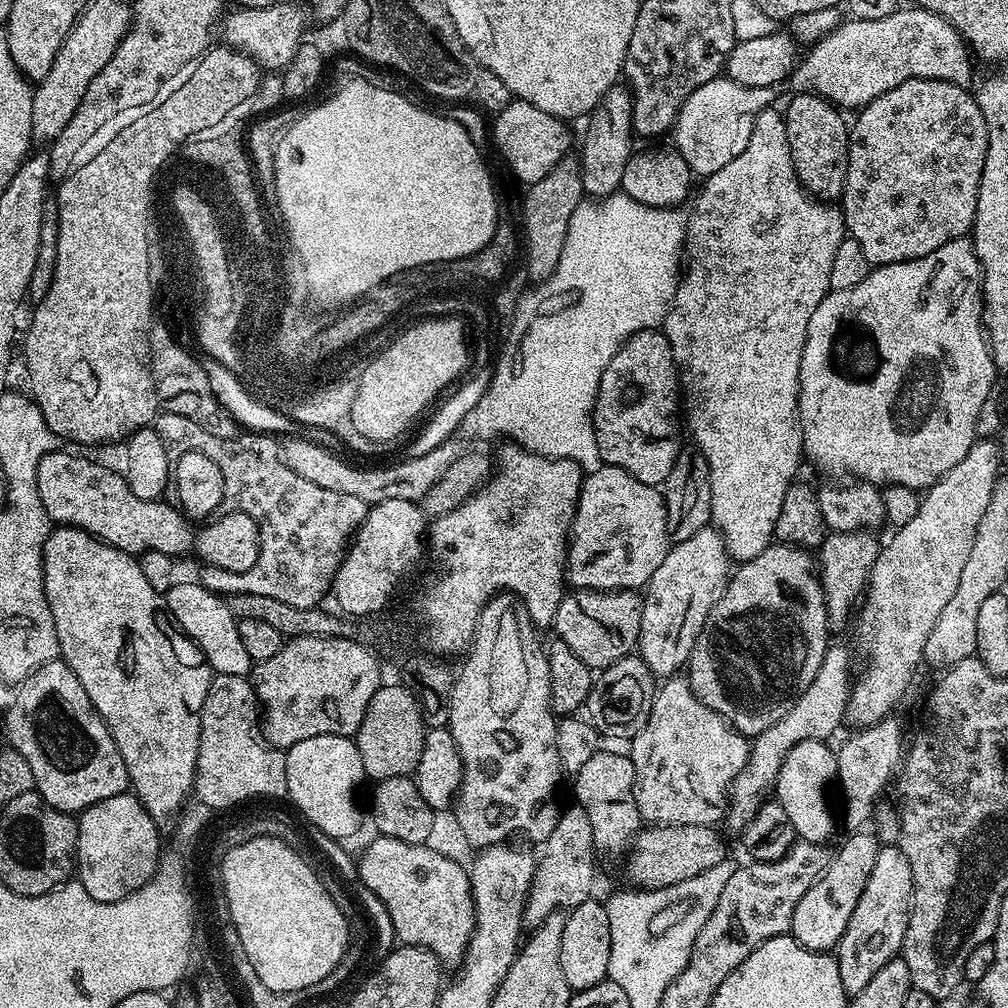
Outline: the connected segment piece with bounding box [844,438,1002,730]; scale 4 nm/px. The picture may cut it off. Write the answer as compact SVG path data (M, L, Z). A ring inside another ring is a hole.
M980 438L972 445L972 449L966 454L966 458L962 458L962 462L958 462L958 466L954 466L954 470L950 470L941 480L937 480L931 488L923 493L920 505L918 506L918 514L914 514L914 519L906 522L906 526L895 529L891 534L892 541L889 544L885 543L881 547L878 558L874 562L871 574L868 575L868 583L866 585L866 595L862 600L862 608L864 604L864 625L861 626L860 632L864 635L864 652L868 655L868 665L864 668L864 673L859 673L858 679L852 685L852 693L848 699L846 706L845 721L853 729L859 730L870 726L874 722L883 720L885 716L893 711L892 707L899 702L904 696L904 691L912 684L912 679L916 676L916 663L921 663L924 660L924 647L927 639L930 638L931 631L935 628L935 623L938 622L938 616L946 607L946 602L954 596L954 592L958 587L958 581L961 579L962 570L965 569L966 558L970 555L970 550L974 545L975 532L978 530L978 524L982 520L982 516L986 513L986 508L990 503L990 498L993 490L995 490L998 477L1001 475L1002 461L1000 459L1000 446L995 439Z

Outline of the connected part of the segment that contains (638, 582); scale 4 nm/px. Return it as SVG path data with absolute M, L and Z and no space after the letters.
M604 464L583 477L572 531L568 533L566 580L573 589L593 592L643 589L654 570L662 566L662 558L666 558L669 547L666 506L659 487L638 482L634 474L613 464Z

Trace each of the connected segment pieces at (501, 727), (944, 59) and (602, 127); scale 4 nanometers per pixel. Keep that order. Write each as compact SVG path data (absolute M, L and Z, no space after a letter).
M501 592L493 596L488 601L488 605L480 612L480 621L476 623L476 635L473 636L472 643L463 657L463 659L465 658L464 665L458 668L458 675L452 681L452 699L448 706L448 723L446 726L452 732L452 737L458 746L460 757L464 763L464 777L454 801L456 824L460 827L461 834L470 843L476 844L477 849L487 848L489 844L503 844L513 838L520 838L516 836L525 836L528 840L543 842L554 830L562 811L562 804L556 801L556 787L560 784L560 776L562 777L558 746L556 745L556 722L558 717L552 710L548 658L542 644L540 648L539 642L536 641L536 635L538 635L538 629L532 623L526 606L521 604L513 593Z
M904 6L899 7L895 12L887 15L886 18L880 19L858 19L850 18L849 21L844 23L839 23L833 31L823 33L819 38L820 40L811 48L810 52L793 67L792 71L789 72L786 78L786 85L788 84L788 89L791 93L798 94L808 92L815 92L819 96L823 96L824 99L830 104L836 105L837 108L841 110L859 110L866 107L868 103L874 98L880 97L882 94L887 92L887 90L894 89L895 86L900 86L902 82L910 81L912 79L918 80L936 80L936 81L948 81L954 85L962 85L964 87L969 87L972 80L972 59L971 53L965 43L964 39L961 38L960 32L957 31L955 27L949 22L942 18L941 15L934 14L933 11L928 11L925 8L918 8L915 6L909 6L909 8L904 8Z
M620 82L607 88L596 109L587 117L586 123L588 123L588 129L584 132L584 141L580 144L580 152L578 151L582 186L589 197L611 196L620 188L626 162L632 157L634 151L631 92Z

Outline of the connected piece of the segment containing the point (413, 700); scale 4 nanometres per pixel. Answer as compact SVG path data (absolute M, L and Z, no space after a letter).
M398 682L382 684L371 698L354 737L367 777L379 782L415 773L427 729L420 702L412 692Z

